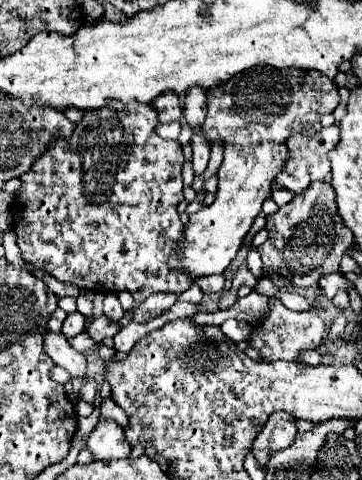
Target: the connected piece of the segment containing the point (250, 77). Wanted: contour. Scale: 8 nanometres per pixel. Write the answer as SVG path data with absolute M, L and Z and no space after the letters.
M255 69L241 75L231 77L225 85L217 85L207 91L207 117L205 117L205 133L215 143L217 139L223 141L225 159L219 167L219 189L215 193L215 201L211 205L201 207L195 215L189 217L185 227L185 243L181 249L181 257L173 257L173 265L181 265L191 277L199 275L215 275L223 273L229 263L235 259L237 251L245 235L249 233L255 217L261 211L261 203L271 195L271 185L277 173L283 171L289 159L287 139L301 133L305 125L321 121L323 115L333 113L339 105L339 87L333 79L317 73L317 71L303 71L303 69Z

